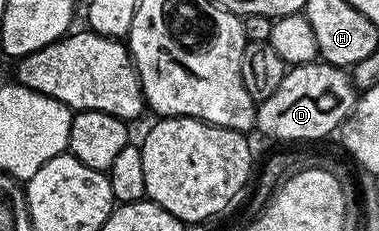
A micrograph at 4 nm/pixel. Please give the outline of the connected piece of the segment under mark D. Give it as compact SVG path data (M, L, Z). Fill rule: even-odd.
M325 63L287 68L280 87L258 106L257 132L274 141L318 141L329 133L337 134L354 109L356 90L345 68Z

